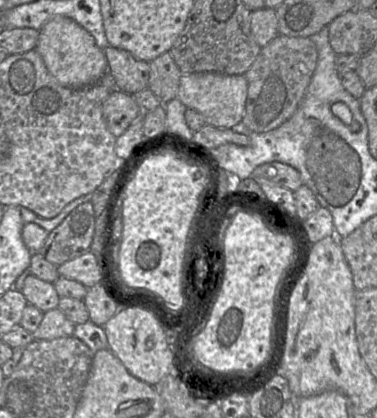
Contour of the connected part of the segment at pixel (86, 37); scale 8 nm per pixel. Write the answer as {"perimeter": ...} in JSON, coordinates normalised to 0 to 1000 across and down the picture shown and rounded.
{"perimeter":[[[149,38],[103,74],[95,120],[130,175],[170,208],[215,213],[260,199],[286,175],[286,146],[249,89],[194,45]]]}

